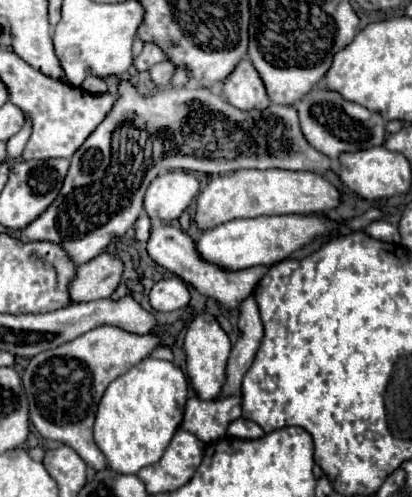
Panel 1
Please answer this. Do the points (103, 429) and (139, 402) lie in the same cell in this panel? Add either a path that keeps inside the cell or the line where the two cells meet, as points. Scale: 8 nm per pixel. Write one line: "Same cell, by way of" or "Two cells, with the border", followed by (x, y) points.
Same cell, by way of (126, 419)

